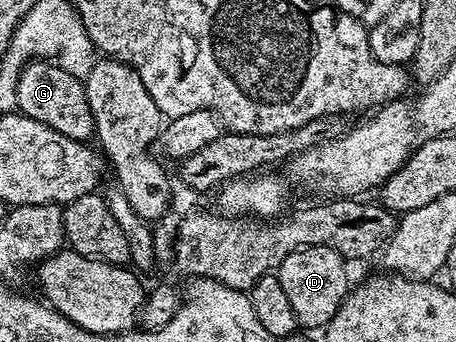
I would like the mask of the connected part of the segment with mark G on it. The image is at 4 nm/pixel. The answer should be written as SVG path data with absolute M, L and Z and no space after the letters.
M33 58L20 70L16 87L16 108L23 115L34 118L34 122L42 122L42 126L50 126L50 130L66 134L66 138L88 142L93 139L96 123L84 86L85 81L80 76L62 70L53 61Z

